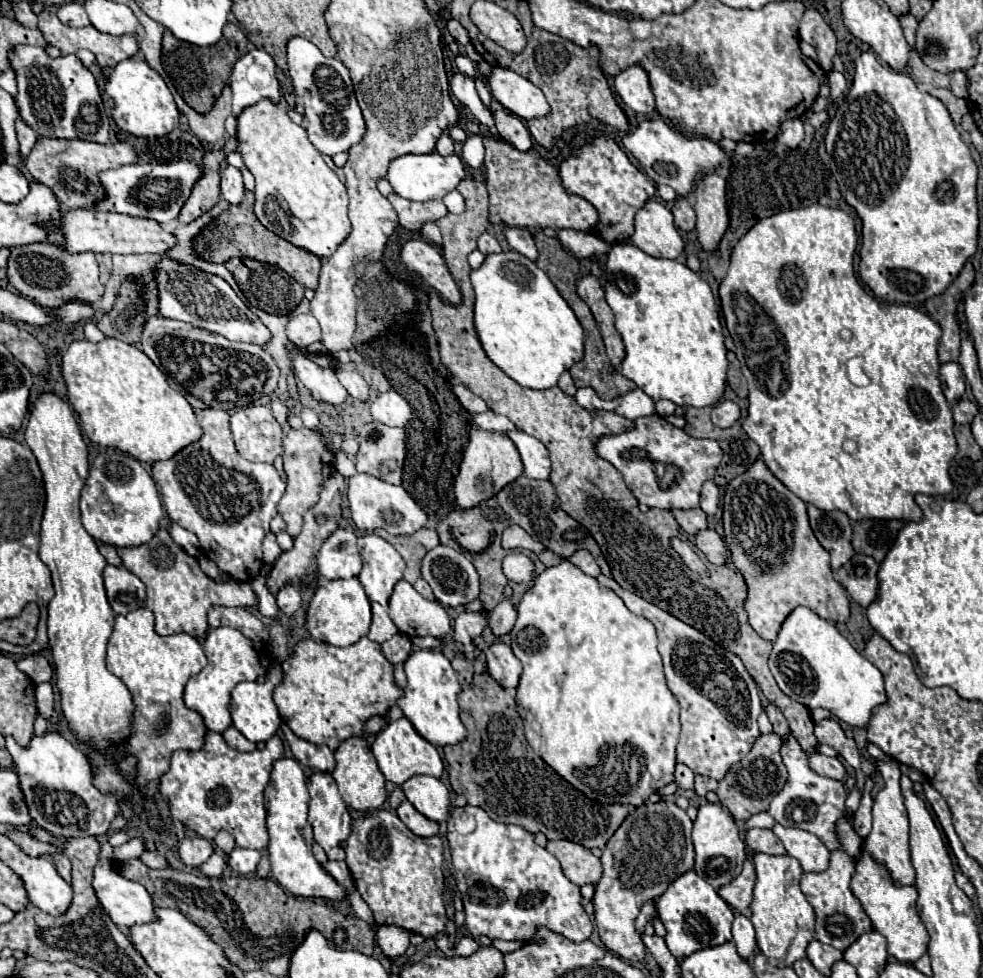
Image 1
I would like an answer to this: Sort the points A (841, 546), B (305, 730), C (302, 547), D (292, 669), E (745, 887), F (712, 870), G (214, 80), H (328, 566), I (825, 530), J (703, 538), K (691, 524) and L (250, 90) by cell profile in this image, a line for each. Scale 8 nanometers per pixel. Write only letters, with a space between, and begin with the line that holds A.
A I
B D
C
E
F
G
H
J
K
L

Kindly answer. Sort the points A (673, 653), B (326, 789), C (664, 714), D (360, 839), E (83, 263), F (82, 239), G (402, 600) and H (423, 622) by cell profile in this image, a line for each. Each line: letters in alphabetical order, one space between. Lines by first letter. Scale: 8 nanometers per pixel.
A
B
C
D
E
F
G H

